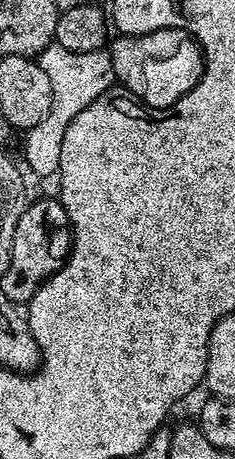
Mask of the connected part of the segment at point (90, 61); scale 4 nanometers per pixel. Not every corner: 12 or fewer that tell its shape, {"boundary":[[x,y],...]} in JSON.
{"boundary":[[107,49],[38,55],[50,112],[23,135],[23,165],[59,175],[66,128],[116,77]]}

